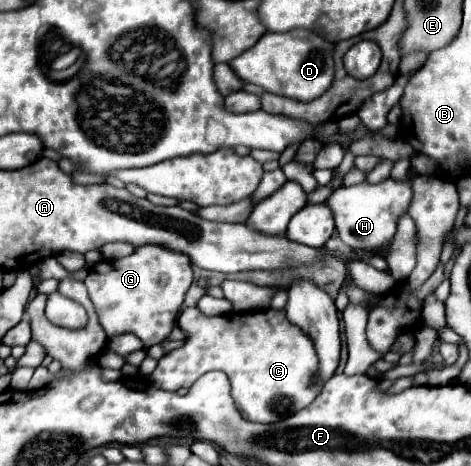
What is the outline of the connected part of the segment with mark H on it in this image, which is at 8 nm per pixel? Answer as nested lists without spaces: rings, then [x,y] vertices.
[[[384,180],[378,184],[356,184],[348,188],[338,188],[326,204],[334,210],[336,218],[336,230],[340,234],[340,240],[350,246],[352,250],[368,250],[368,252],[380,252],[384,246],[388,246],[396,234],[396,224],[402,214],[408,212],[408,206],[412,202],[412,184],[410,180]]]

